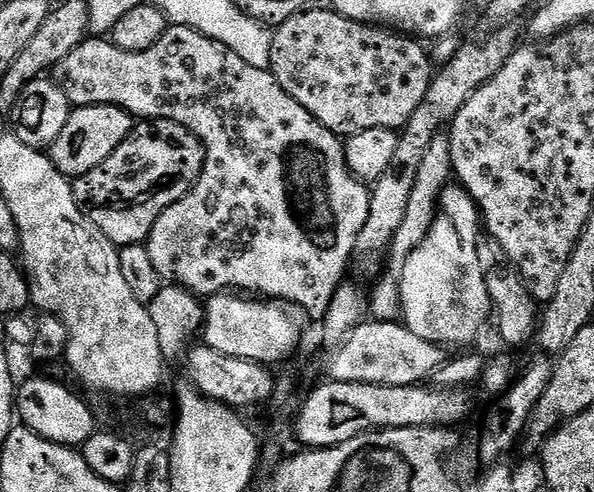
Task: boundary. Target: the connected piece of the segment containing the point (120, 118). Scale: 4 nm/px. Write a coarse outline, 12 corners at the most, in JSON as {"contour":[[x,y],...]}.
{"contour":[[116,104],[73,107],[50,149],[69,178],[102,166],[133,127]]}

